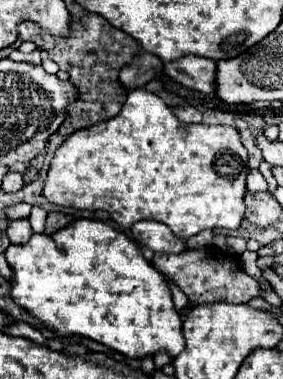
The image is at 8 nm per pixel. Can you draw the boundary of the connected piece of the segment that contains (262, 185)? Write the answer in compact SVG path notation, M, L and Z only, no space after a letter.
M249 169L249 173L247 173L247 191L249 193L267 191L267 181L257 169Z

